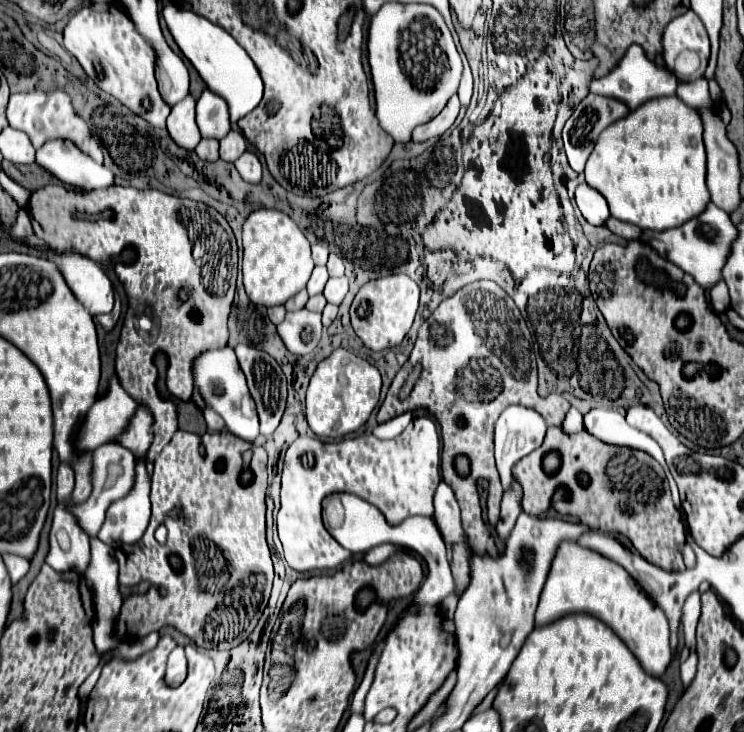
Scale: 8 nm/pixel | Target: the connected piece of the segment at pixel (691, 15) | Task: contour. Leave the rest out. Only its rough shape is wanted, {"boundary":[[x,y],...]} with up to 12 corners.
{"boundary":[[693,10],[673,18],[663,30],[665,68],[673,72],[679,52],[693,50],[701,60],[683,82],[703,76],[709,38]]}

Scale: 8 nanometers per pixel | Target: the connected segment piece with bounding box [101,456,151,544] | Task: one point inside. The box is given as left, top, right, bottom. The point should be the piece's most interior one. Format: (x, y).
(126, 521)

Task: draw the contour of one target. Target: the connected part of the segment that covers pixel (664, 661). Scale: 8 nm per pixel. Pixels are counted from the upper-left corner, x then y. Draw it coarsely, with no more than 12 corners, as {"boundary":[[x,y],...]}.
{"boundary":[[577,540],[553,558],[535,614],[605,622],[661,676],[663,610],[617,562]]}

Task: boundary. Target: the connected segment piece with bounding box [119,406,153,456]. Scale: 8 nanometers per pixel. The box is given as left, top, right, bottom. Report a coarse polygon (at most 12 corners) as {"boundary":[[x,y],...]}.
{"boundary":[[139,406],[135,422],[119,442],[135,456],[145,454],[153,440],[151,414]]}

